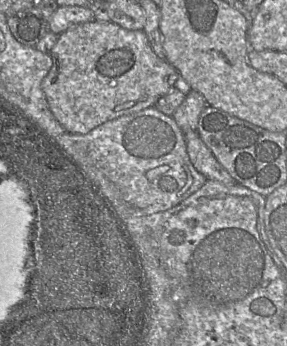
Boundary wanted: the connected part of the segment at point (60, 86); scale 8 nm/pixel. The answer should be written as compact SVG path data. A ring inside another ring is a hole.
M94 20L91 22L78 24L68 28L66 31L58 35L58 40L49 54L53 59L53 65L49 73L42 81L42 90L46 96L49 108L54 117L65 128L65 130L70 133L85 134L109 120L116 119L123 115L136 113L154 106L156 101L162 95L170 92L174 87L179 88L185 93L185 95L187 95L187 90L185 90L187 86L184 82L182 82L182 79L180 79L176 69L171 64L169 64L166 59L159 58L153 52L148 42L147 36L143 30L127 30L112 21L102 22Z

